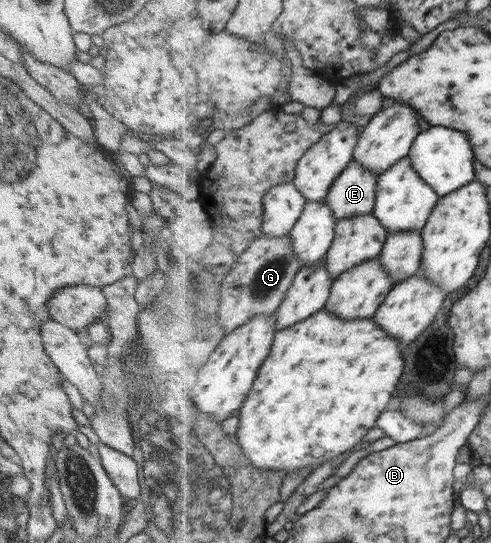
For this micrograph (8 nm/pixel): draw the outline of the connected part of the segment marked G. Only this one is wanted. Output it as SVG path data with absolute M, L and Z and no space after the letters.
M290 235L281 238L265 236L256 238L247 250L237 259L232 271L225 273L222 280L220 323L225 327L225 335L243 326L249 319L260 314L274 314L287 297L301 261L293 248Z

